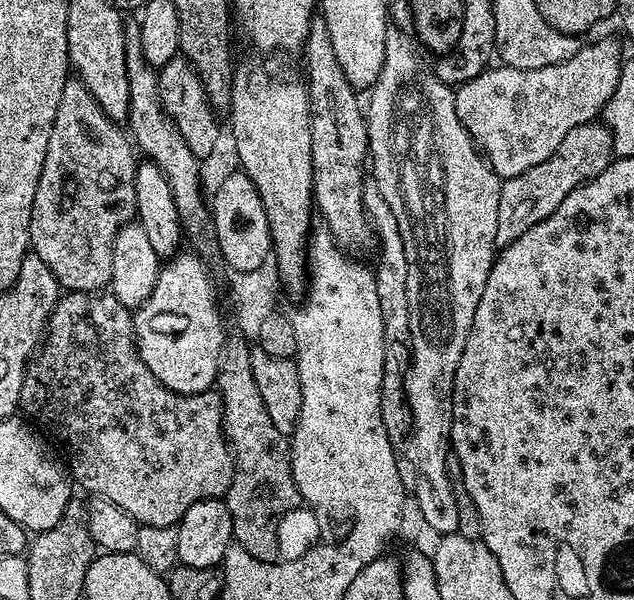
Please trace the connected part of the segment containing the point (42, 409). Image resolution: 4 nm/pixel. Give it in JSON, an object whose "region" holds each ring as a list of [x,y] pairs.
{"region":[[[66,291],[59,298],[47,322],[46,334],[36,354],[26,367],[26,376],[20,389],[20,407],[23,412],[27,411],[25,414],[39,428],[47,427],[66,446],[66,451],[70,454],[68,471],[77,486],[79,483],[84,490],[91,491],[89,493],[91,496],[112,501],[112,505],[120,505],[120,509],[124,509],[124,513],[128,513],[143,527],[148,525],[173,527],[184,517],[184,513],[188,513],[188,509],[192,509],[192,505],[196,505],[196,501],[222,499],[232,485],[234,456],[229,443],[226,442],[226,431],[222,428],[222,398],[214,389],[195,395],[181,395],[160,385],[160,381],[156,381],[156,377],[152,377],[152,369],[148,369],[148,365],[144,365],[138,352],[138,346],[134,340],[134,317],[131,308],[120,305],[120,301],[112,293]]]}

